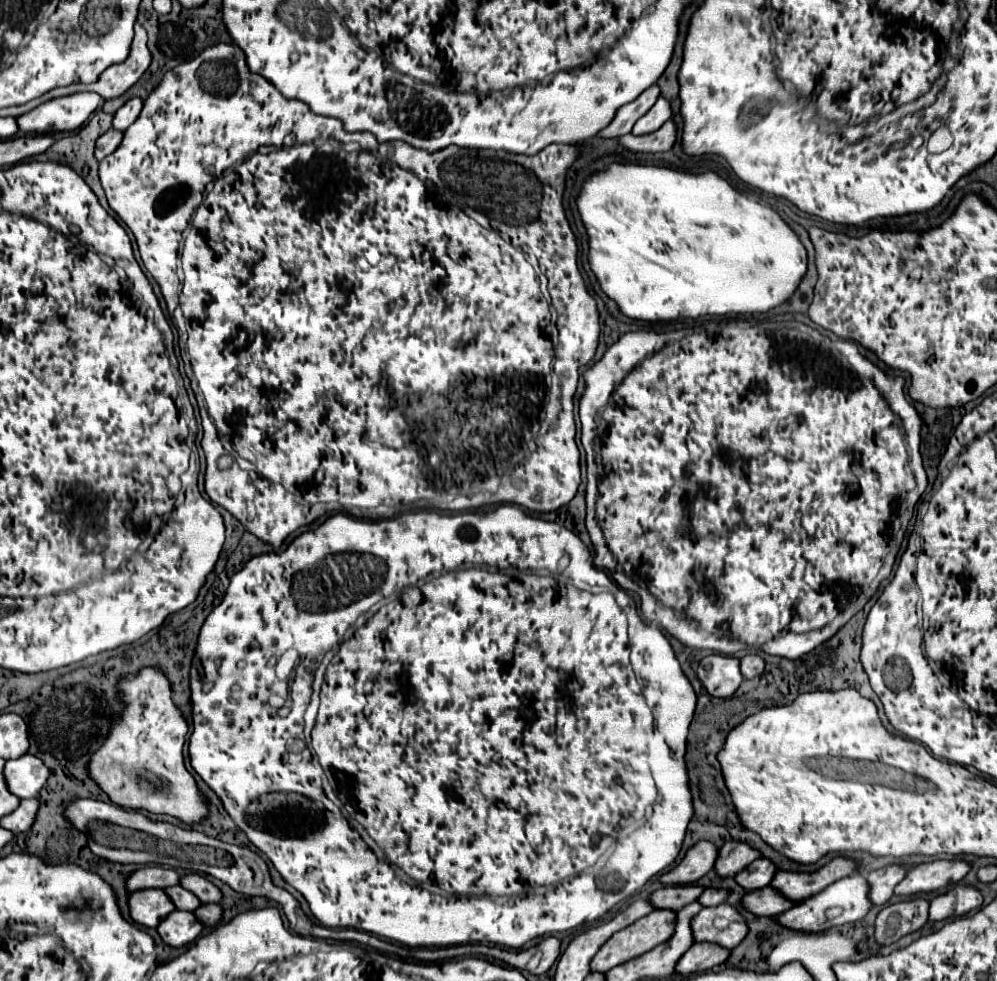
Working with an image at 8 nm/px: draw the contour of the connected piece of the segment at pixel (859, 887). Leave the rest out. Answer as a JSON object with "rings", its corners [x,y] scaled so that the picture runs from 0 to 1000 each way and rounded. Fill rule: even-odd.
{"rings":[[[854,891],[854,893],[844,895],[844,897],[836,899],[834,903],[829,903],[823,911],[799,919],[793,928],[789,928],[787,932],[781,932],[779,938],[785,944],[793,946],[793,948],[823,950],[823,948],[829,948],[834,944],[844,944],[844,942],[850,942],[850,940],[860,940],[874,926],[876,926],[876,919],[872,915],[872,899],[870,899],[870,895],[864,893],[864,891]]]}

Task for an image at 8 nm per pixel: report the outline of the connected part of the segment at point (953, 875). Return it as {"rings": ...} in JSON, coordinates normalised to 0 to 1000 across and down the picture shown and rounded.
{"rings":[[[966,875],[934,877],[934,879],[914,885],[910,893],[898,903],[898,911],[914,913],[914,911],[926,911],[926,909],[948,905],[948,903],[956,903],[972,887],[974,887],[974,881]]]}

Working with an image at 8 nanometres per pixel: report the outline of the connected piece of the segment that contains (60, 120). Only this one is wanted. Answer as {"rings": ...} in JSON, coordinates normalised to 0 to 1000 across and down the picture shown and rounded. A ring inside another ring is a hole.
{"rings":[[[77,94],[63,100],[53,100],[33,110],[31,114],[17,120],[19,133],[49,137],[49,135],[71,135],[83,128],[83,124],[99,110],[101,98],[95,94]]]}

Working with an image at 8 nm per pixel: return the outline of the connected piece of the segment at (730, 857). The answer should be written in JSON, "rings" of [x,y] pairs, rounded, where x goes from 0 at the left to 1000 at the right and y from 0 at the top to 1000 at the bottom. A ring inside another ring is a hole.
{"rings":[[[727,858],[721,864],[721,875],[717,879],[717,887],[721,893],[737,893],[755,877],[765,875],[761,866],[751,862],[749,858]]]}

